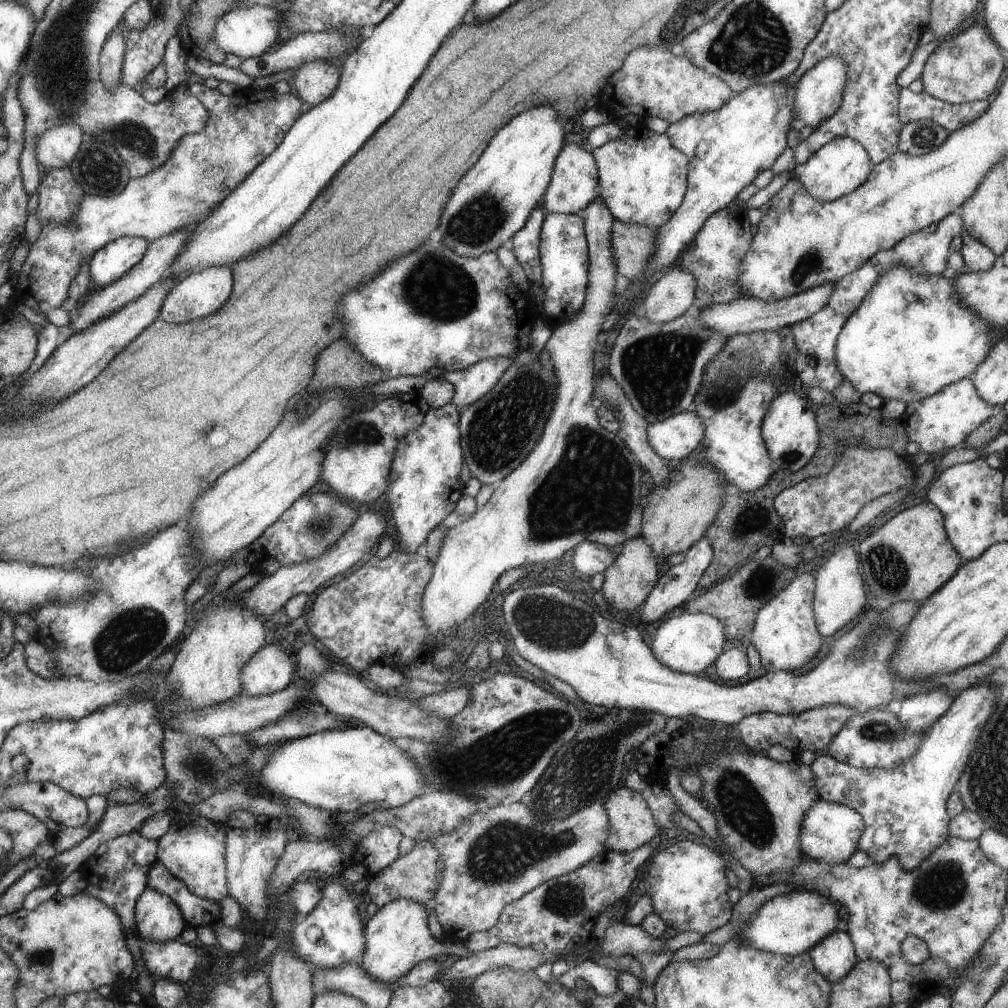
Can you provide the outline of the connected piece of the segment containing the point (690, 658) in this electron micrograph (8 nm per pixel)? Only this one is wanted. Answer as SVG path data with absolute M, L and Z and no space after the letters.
M682 610L680 615L672 616L660 624L651 647L656 658L668 665L668 668L681 673L701 675L702 670L710 666L724 652L726 635L724 621L718 617L708 613L692 613Z

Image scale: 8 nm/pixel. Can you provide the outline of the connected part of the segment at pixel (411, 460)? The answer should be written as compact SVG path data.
M451 402L432 409L427 412L420 428L409 433L396 450L387 491L400 538L396 549L402 552L418 552L428 534L455 510L458 499L464 494L464 484L460 480L464 462L459 431L461 411Z

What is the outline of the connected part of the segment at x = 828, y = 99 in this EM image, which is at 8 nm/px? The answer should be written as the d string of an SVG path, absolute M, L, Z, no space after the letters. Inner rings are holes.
M829 56L807 71L795 86L796 120L800 126L816 128L827 118L834 116L843 101L843 88L847 81L848 63L841 56Z

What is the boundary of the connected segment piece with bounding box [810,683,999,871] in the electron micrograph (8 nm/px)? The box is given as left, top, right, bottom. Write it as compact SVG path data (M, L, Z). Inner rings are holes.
M986 683L972 685L959 692L948 712L924 732L923 742L915 756L900 767L863 769L837 761L832 755L816 754L810 766L815 773L819 798L855 809L860 816L863 816L866 828L858 847L867 852L874 863L898 859L902 868L907 871L914 870L924 859L930 858L936 848L943 846L944 841L950 836L949 820L951 818L947 811L948 797L953 793L952 790L958 778L962 776L984 726L994 714L999 703L998 697L997 690Z

